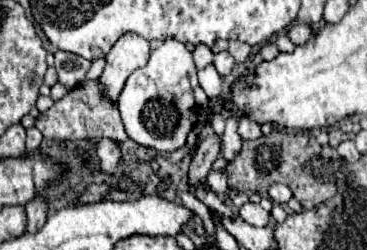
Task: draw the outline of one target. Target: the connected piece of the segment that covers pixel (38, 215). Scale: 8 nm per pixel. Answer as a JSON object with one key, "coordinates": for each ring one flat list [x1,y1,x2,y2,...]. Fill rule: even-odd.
{"coordinates":[[35,196,33,200,27,202,25,208,27,208,27,218,29,218,27,232,39,230,45,224,45,220,47,220,47,208,49,208,47,200,43,196]]}

